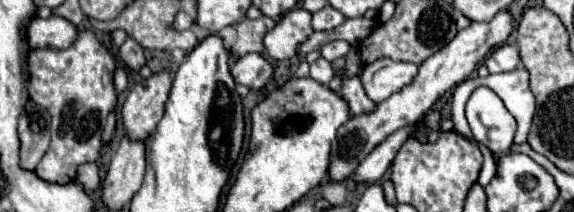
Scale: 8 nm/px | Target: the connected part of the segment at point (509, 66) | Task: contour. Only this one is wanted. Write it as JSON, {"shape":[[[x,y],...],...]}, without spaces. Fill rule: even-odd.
{"shape":[[[503,43],[491,51],[491,55],[485,59],[485,65],[489,73],[503,73],[503,71],[513,71],[521,63],[519,51],[515,45]]]}

